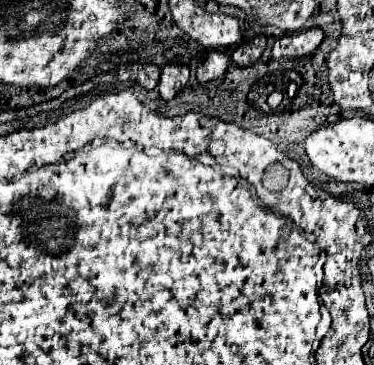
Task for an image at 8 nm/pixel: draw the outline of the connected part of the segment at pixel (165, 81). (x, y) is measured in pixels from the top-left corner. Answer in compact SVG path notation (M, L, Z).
M167 64L161 68L161 80L159 80L159 94L163 100L175 98L175 94L181 90L181 80L189 80L189 68L187 66L175 66Z

